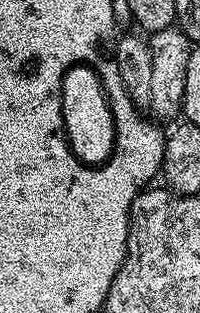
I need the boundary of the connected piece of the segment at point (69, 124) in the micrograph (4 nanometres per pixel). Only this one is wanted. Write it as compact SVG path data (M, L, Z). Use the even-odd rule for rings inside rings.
M74 65L61 82L62 125L66 140L79 161L91 166L106 163L114 151L114 119L102 80L89 65Z

